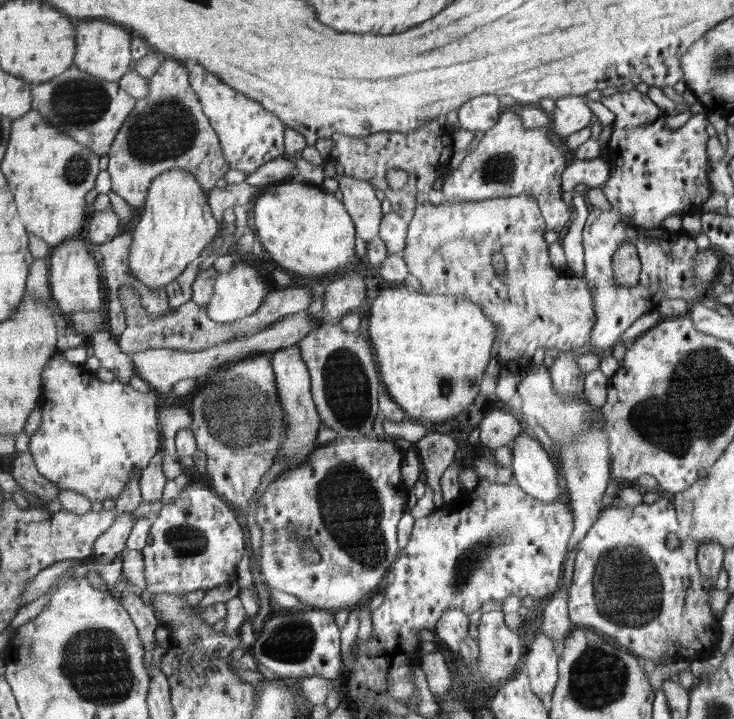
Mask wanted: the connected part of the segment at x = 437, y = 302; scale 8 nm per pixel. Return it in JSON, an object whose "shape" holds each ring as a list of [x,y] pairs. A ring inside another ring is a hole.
{"shape":[[[397,285],[387,290],[382,287],[369,312],[368,332],[375,350],[375,364],[387,392],[405,408],[409,416],[443,422],[461,414],[475,402],[486,377],[485,370],[491,363],[491,351],[496,344],[497,334],[495,322],[481,306],[471,302],[467,296],[428,295]]]}

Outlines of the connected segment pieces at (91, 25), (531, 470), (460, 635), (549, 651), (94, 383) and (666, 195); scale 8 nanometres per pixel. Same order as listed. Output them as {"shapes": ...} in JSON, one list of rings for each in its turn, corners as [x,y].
{"shapes":[[[[83,22],[77,26],[77,58],[75,66],[103,80],[119,82],[133,68],[132,52],[134,35],[115,23]]],[[[528,428],[509,444],[513,453],[514,479],[531,496],[545,504],[559,498],[557,464]]],[[[448,608],[438,620],[435,632],[451,649],[458,651],[469,636],[468,614],[459,608]]],[[[536,632],[535,640],[526,653],[526,670],[532,680],[532,689],[539,696],[553,696],[560,672],[560,646],[546,634]]],[[[55,354],[42,374],[41,425],[30,437],[29,450],[38,471],[59,488],[74,490],[88,496],[92,502],[105,504],[109,500],[116,501],[126,490],[132,475],[145,470],[162,448],[157,411],[158,404],[164,402],[164,395],[155,388],[139,392],[119,380],[102,382],[94,375],[95,372],[89,372],[82,364],[77,365],[67,361],[62,354]]],[[[633,88],[628,92],[602,96],[600,102],[616,114],[611,139],[607,142],[611,156],[611,178],[601,187],[615,209],[630,216],[630,224],[656,231],[668,216],[693,212],[709,197],[705,156],[706,114],[693,114],[676,129],[664,127],[667,114],[653,103],[647,93]]]]}

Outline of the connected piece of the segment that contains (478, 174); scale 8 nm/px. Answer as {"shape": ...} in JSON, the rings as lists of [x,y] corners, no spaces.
{"shape":[[[514,105],[506,108],[497,124],[475,143],[441,187],[448,201],[480,201],[529,193],[541,203],[546,230],[559,233],[568,228],[575,217],[570,205],[563,200],[563,174],[568,167],[569,152],[564,143],[557,146],[551,140],[548,126],[527,128],[520,107]]]}

